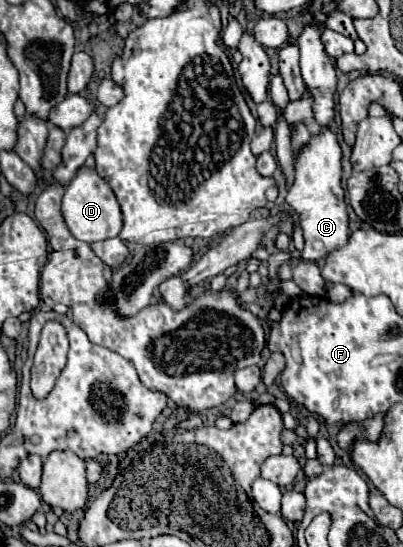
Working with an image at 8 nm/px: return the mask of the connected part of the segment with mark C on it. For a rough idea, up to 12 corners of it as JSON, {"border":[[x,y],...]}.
{"border":[[321,126],[295,158],[287,204],[303,260],[349,238],[341,146]]}

